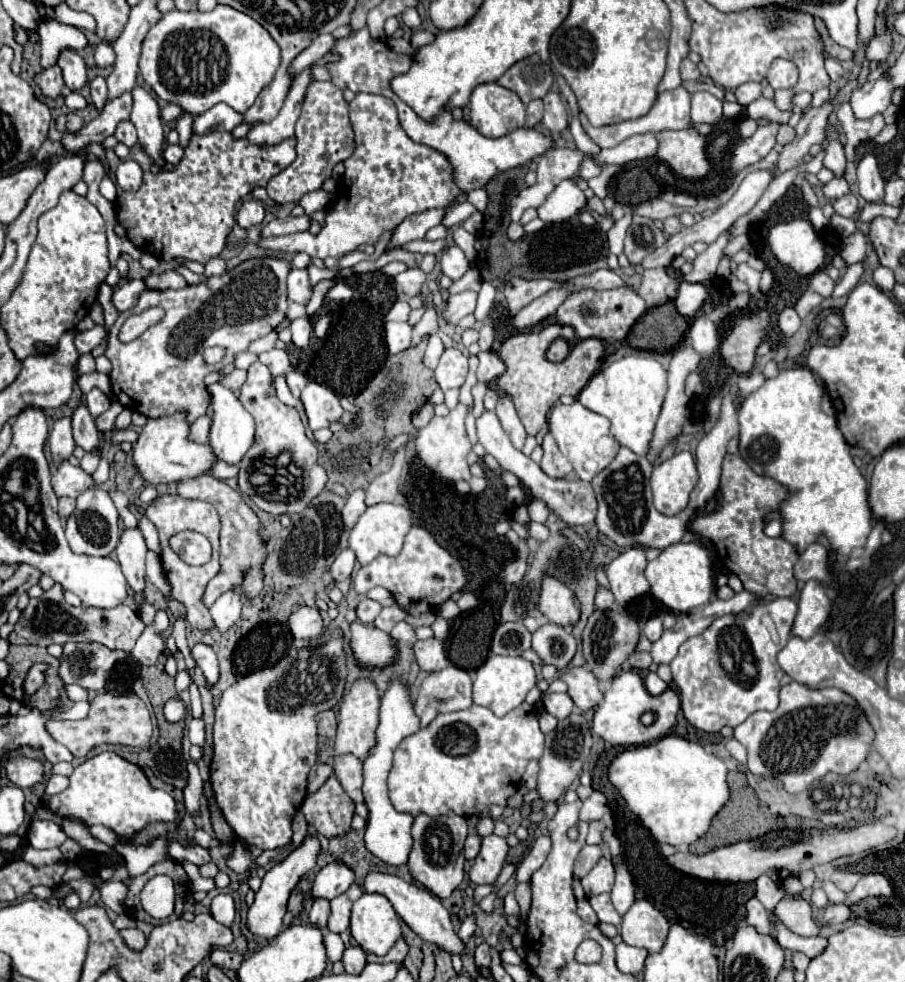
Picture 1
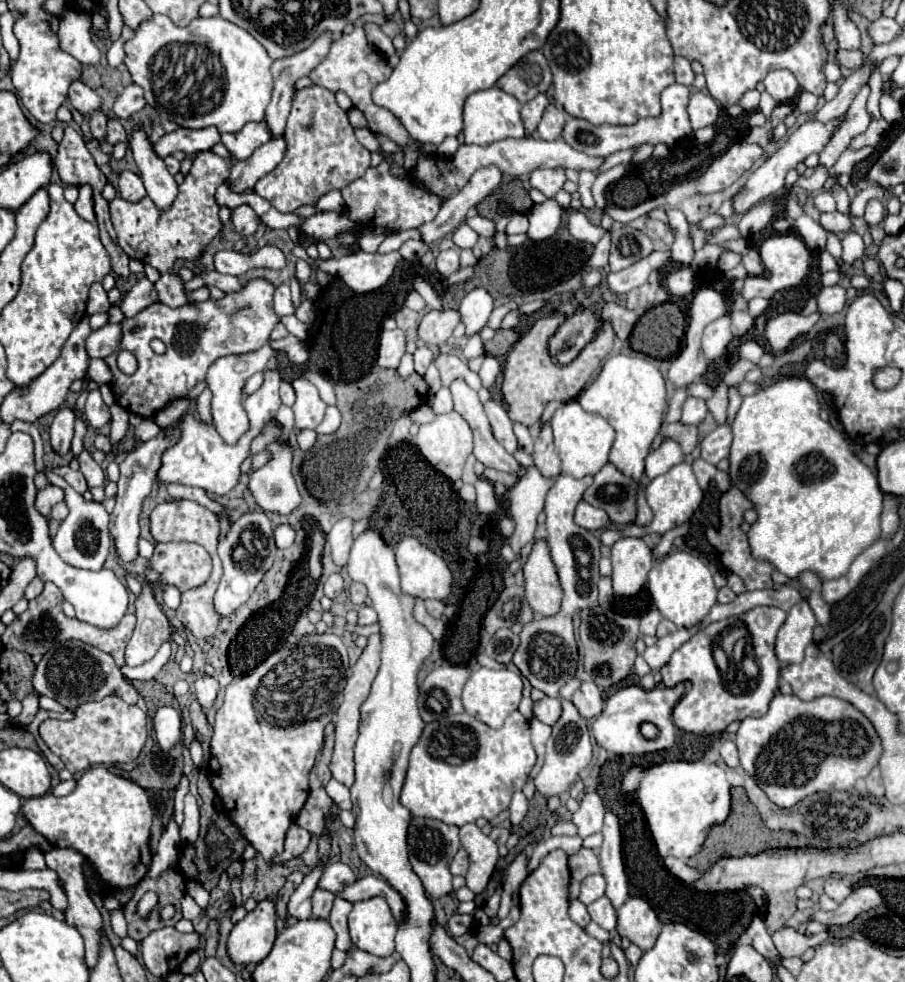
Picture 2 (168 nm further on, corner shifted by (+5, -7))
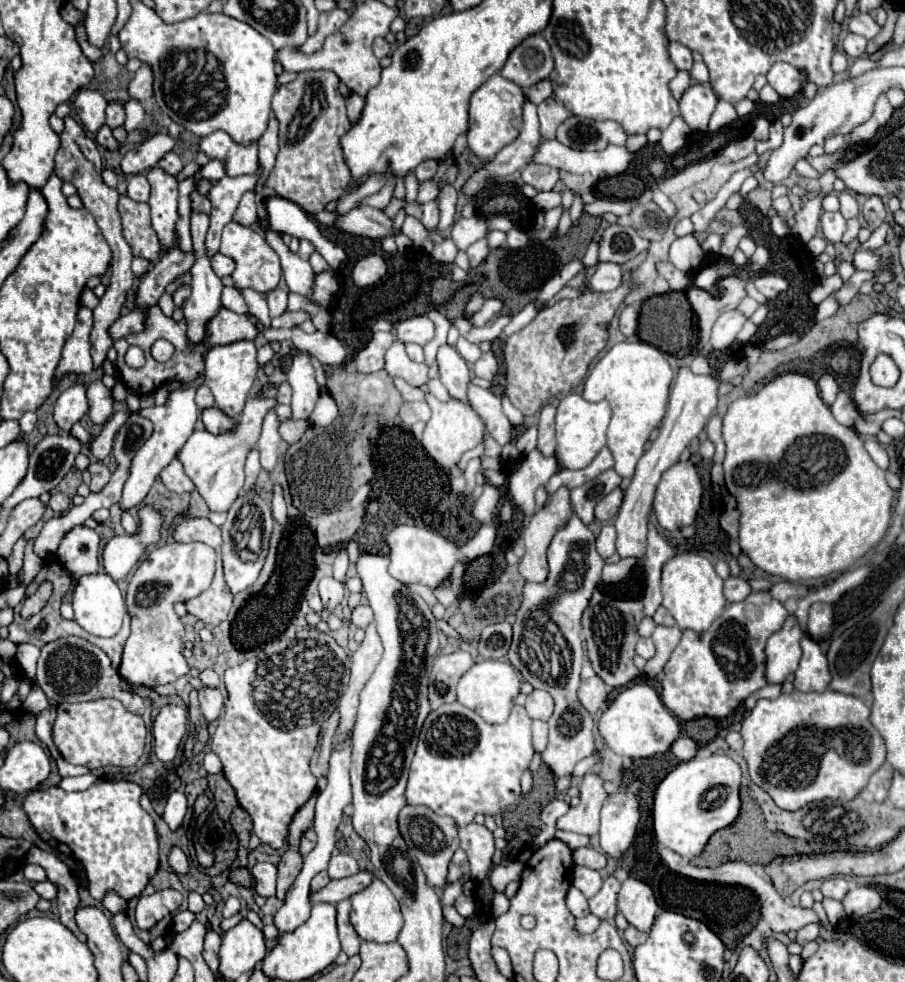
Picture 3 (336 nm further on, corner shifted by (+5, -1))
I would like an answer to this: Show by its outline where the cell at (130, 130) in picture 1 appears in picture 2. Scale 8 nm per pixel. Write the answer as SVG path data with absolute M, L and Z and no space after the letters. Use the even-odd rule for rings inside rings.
M110 119L108 121L108 133L106 133L106 141L108 143L112 143L112 145L116 145L116 143L126 143L128 141L128 135L126 135L126 131L124 131L124 127L120 125L120 121L118 119Z

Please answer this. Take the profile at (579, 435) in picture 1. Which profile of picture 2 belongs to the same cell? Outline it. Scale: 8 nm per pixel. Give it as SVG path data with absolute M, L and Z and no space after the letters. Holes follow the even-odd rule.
M576 399L556 409L550 427L554 429L554 445L562 461L562 471L566 475L582 479L586 475L596 475L608 463L608 453L614 443L614 429L606 419L586 413Z

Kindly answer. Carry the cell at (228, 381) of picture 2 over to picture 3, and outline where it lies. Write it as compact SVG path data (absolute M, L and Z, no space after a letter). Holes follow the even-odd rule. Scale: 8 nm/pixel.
M234 341L228 345L214 345L206 353L204 367L206 367L204 383L210 387L210 391L216 399L216 405L220 409L224 409L224 413L228 413L230 417L238 417L244 409L244 403L248 399L248 393L250 393L252 383L258 373L254 343L252 341Z

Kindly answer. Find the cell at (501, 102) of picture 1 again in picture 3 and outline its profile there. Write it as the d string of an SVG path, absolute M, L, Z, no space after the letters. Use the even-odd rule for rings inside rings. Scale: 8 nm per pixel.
M494 73L470 99L470 129L468 129L468 149L484 163L492 161L496 153L510 145L522 127L522 103L524 91L510 79Z

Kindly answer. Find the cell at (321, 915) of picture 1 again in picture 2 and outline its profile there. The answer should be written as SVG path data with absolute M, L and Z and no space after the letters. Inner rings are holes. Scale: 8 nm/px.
M316 889L312 895L312 917L314 919L328 919L330 909L332 909L334 895L330 891L320 891Z

